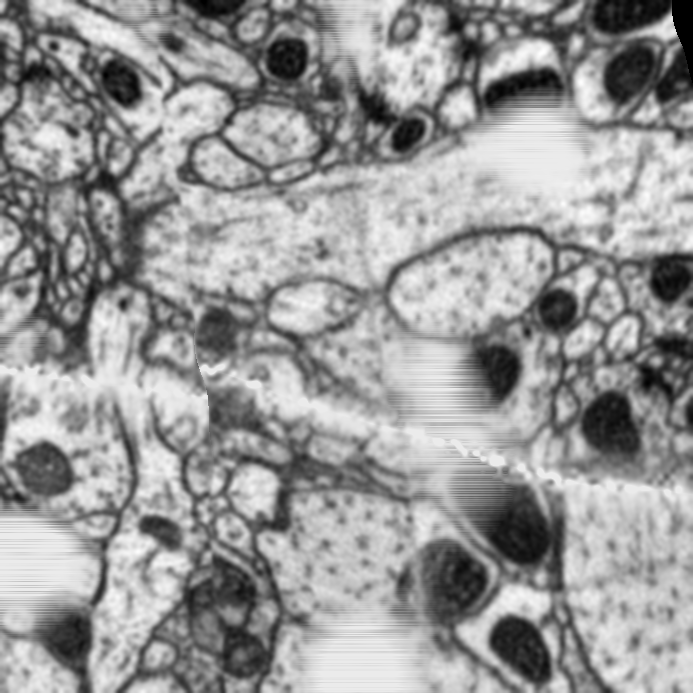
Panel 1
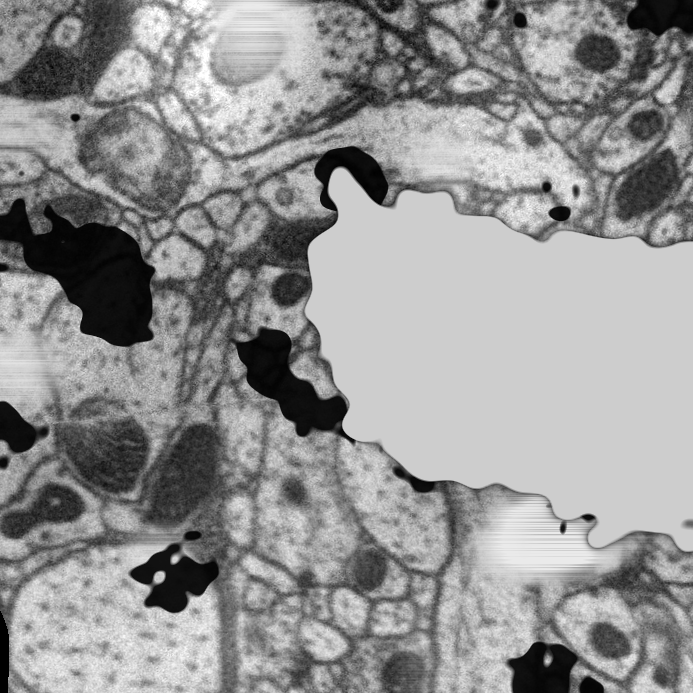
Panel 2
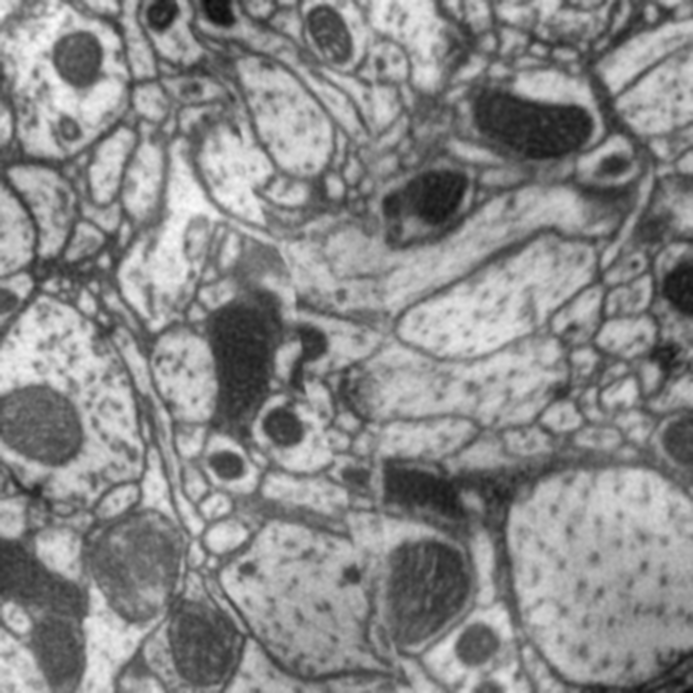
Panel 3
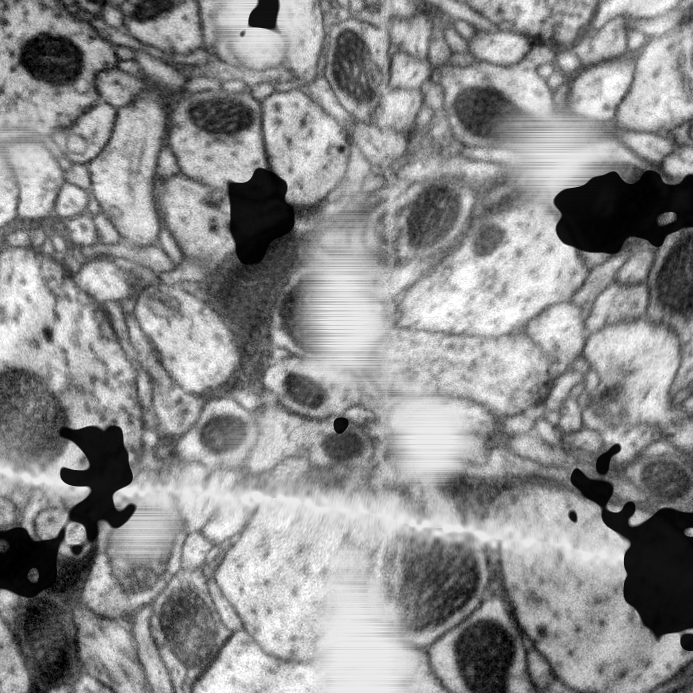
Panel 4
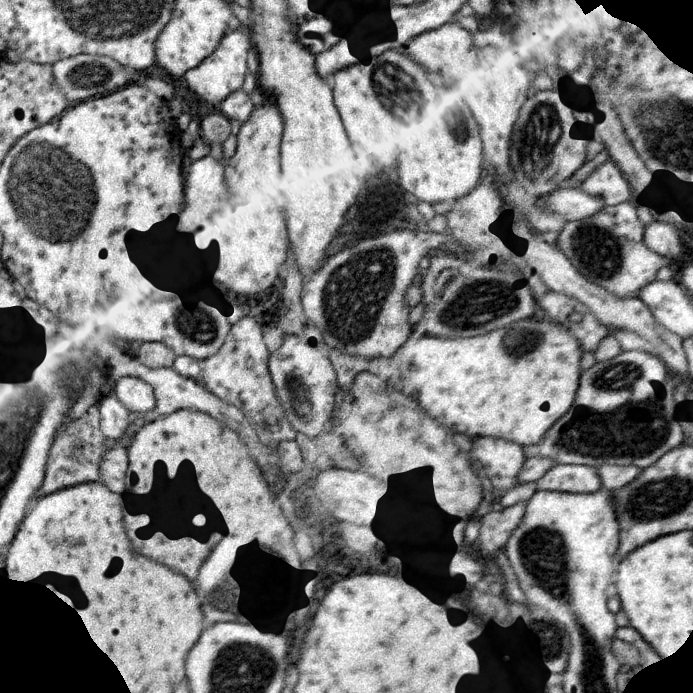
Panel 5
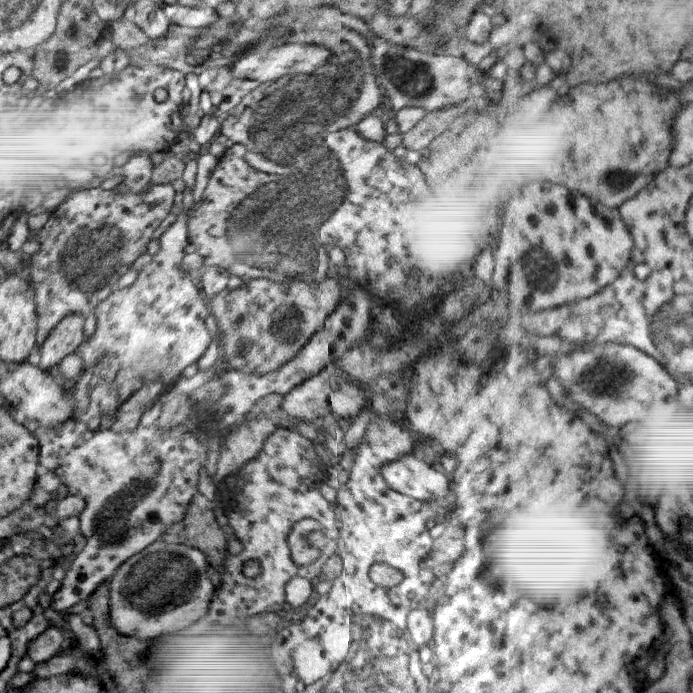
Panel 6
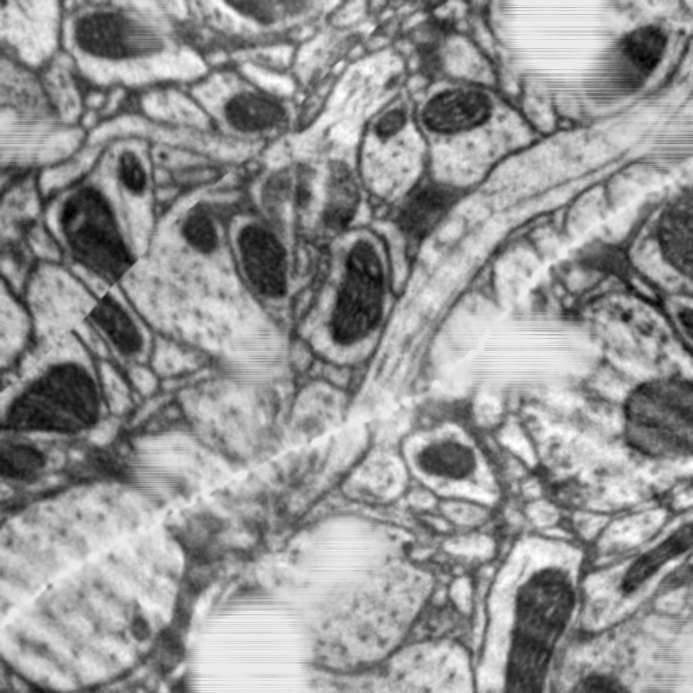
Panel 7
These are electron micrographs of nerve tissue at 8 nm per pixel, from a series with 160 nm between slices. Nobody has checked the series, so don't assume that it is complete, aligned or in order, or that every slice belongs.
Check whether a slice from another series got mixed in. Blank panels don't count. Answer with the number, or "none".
6

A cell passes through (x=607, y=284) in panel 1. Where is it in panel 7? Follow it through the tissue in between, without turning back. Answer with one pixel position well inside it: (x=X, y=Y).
(x=96, y=347)

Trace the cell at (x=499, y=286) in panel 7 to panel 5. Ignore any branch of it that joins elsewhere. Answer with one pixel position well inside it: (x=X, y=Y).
(x=255, y=163)

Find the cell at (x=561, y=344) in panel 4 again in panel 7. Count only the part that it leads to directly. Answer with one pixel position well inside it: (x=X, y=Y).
(x=166, y=360)

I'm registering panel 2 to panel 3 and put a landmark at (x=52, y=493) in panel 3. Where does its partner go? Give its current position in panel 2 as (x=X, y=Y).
(x=181, y=63)

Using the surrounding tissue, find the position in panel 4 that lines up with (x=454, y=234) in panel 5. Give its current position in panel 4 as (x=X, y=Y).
(x=356, y=205)

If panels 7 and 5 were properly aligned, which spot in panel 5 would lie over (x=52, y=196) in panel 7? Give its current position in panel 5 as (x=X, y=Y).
(x=665, y=440)

